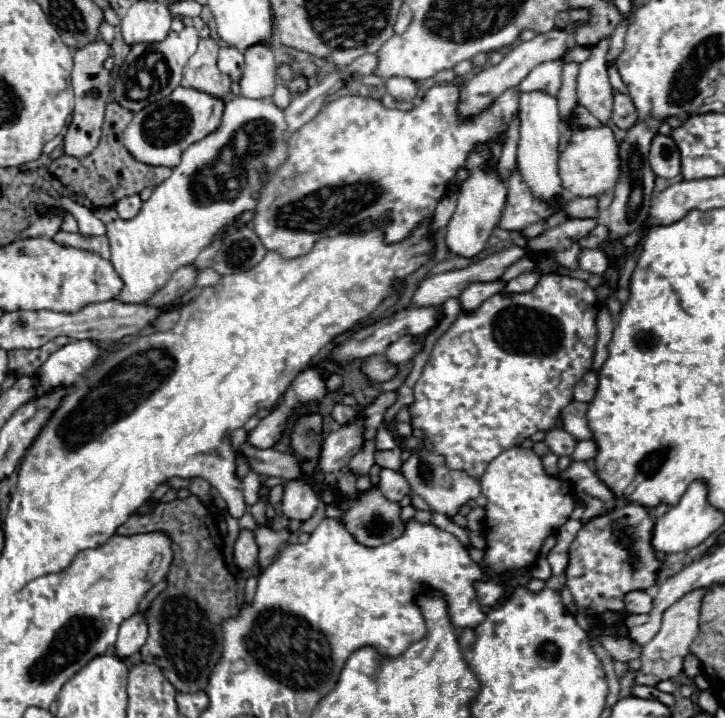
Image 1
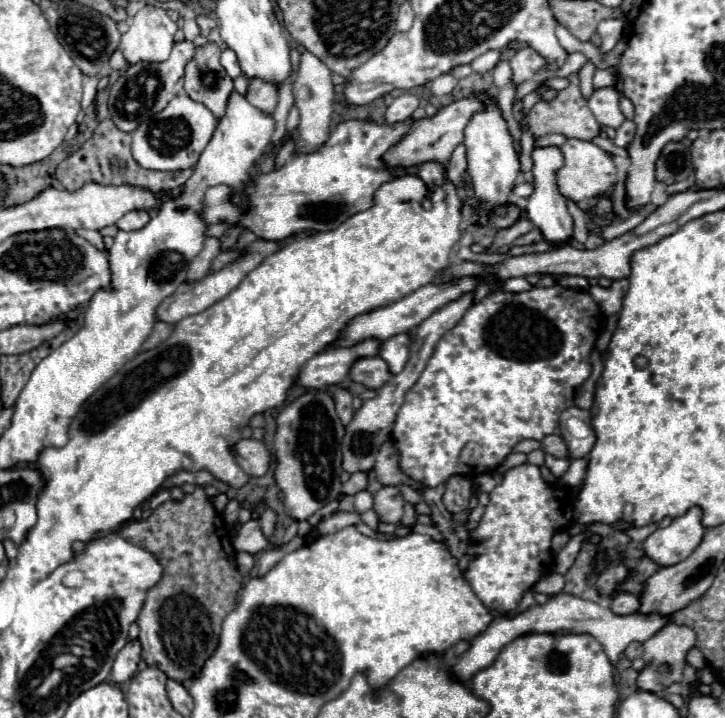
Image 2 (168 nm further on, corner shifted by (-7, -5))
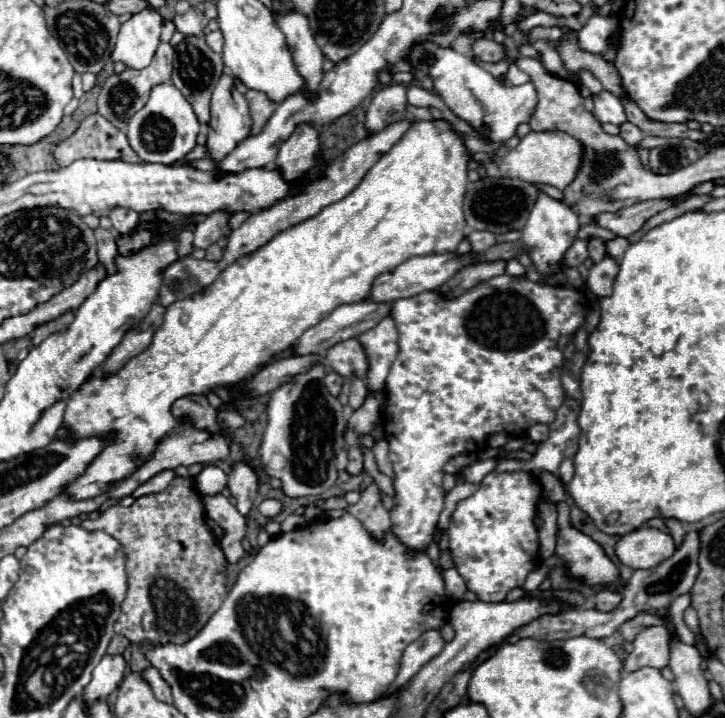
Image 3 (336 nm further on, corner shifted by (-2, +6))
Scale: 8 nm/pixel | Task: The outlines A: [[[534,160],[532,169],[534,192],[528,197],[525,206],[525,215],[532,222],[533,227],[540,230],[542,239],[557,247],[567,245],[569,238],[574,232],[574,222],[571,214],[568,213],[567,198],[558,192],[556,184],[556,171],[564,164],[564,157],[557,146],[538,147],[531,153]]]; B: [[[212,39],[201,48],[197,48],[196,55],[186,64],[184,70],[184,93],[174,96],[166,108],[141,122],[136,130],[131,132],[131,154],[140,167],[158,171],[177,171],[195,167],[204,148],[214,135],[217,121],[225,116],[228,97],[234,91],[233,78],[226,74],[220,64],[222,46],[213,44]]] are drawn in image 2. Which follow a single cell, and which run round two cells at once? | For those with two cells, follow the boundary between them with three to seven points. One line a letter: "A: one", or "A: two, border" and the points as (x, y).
A: one
B: two, border (184, 93), (192, 99), (199, 101), (217, 120)

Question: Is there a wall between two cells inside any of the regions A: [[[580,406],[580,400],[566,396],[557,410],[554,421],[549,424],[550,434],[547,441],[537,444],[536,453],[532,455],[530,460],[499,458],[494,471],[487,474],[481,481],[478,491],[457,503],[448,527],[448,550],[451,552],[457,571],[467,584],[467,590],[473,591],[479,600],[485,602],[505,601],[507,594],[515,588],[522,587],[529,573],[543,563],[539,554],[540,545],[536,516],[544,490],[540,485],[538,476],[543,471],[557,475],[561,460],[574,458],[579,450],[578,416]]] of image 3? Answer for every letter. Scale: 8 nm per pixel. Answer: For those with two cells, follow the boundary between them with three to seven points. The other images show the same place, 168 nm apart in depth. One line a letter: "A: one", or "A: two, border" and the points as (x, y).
A: two, border (494, 471), (524, 470), (537, 478)

